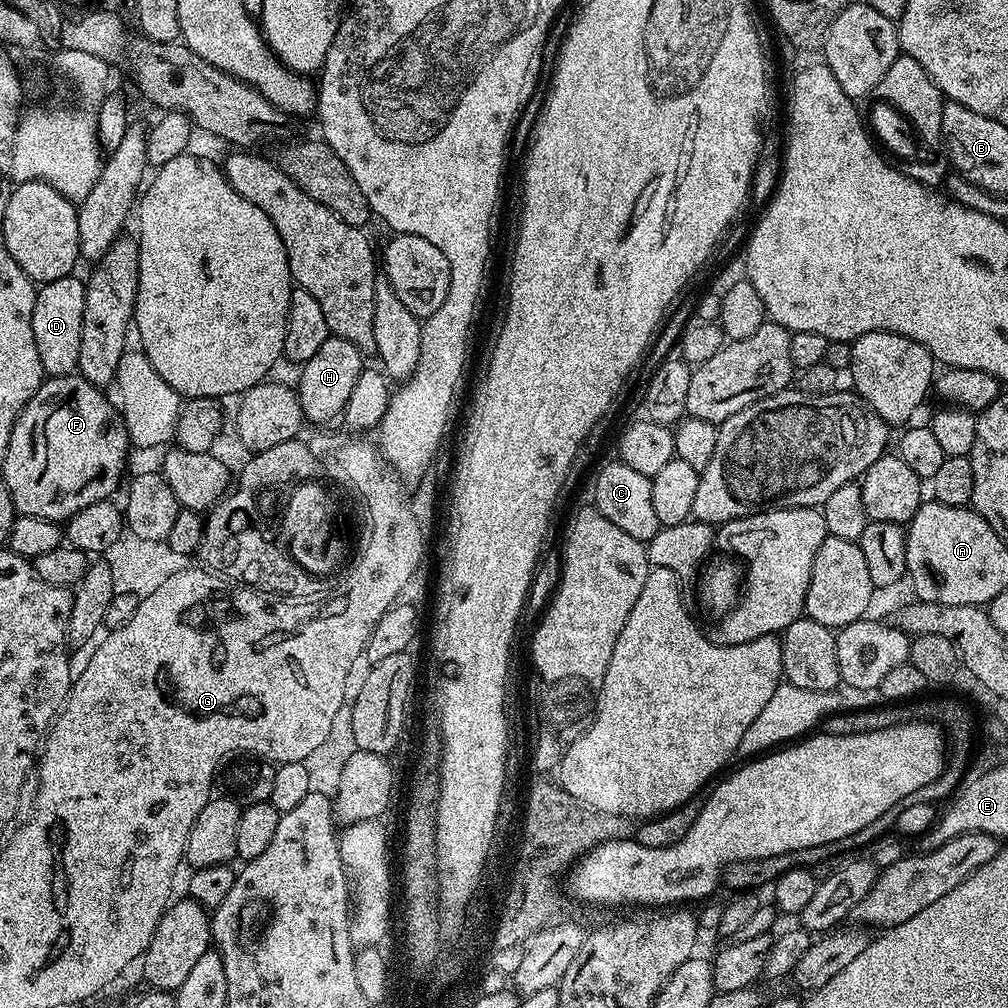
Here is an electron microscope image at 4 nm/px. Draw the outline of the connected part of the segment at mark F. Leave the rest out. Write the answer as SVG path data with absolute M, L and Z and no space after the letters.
M79 374L53 376L41 383L40 389L32 395L30 402L20 411L20 416L17 418L16 424L13 426L12 433L10 434L10 446L6 450L6 458L2 461L2 468L4 468L2 483L10 490L12 504L19 515L33 516L40 520L66 522L74 514L86 510L86 506L94 506L94 502L102 502L109 499L113 495L111 492L119 486L120 479L122 479L122 484L122 481L125 479L124 463L128 460L128 448L130 449L128 431L126 430L124 418L120 415L117 405L113 401L111 404L100 392L103 391L97 385L92 384L86 377Z

